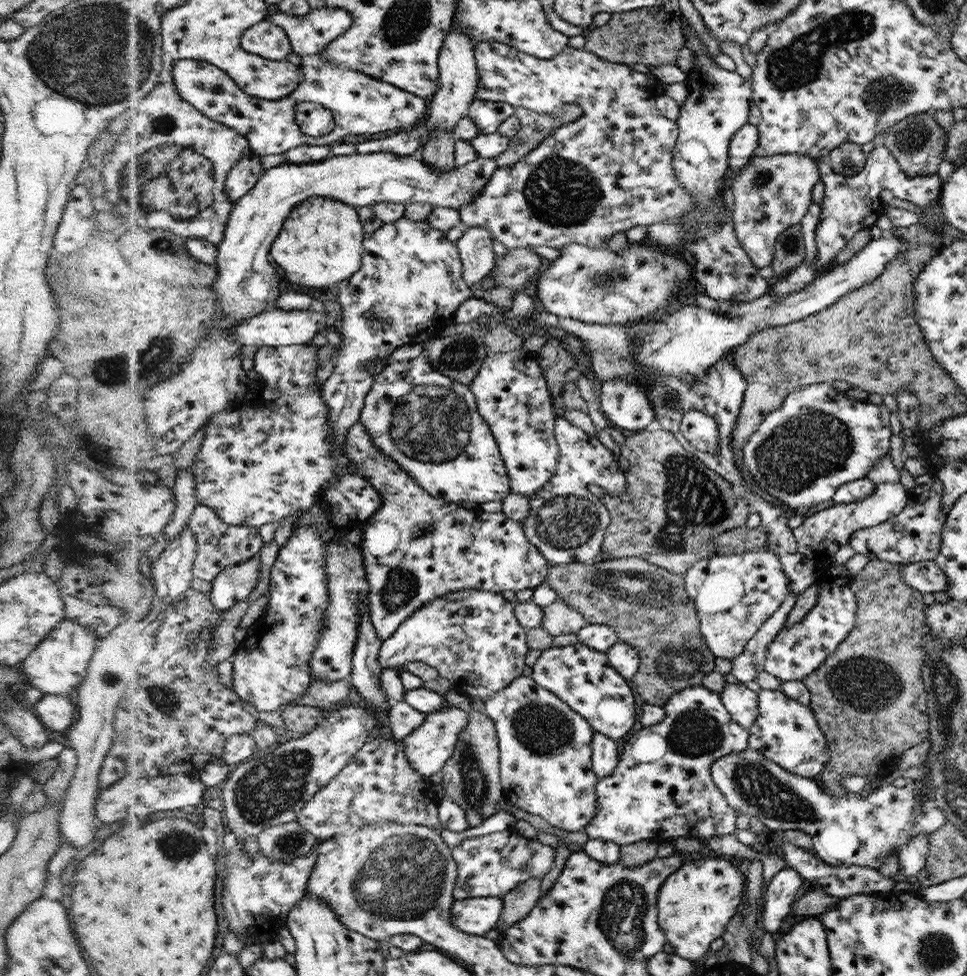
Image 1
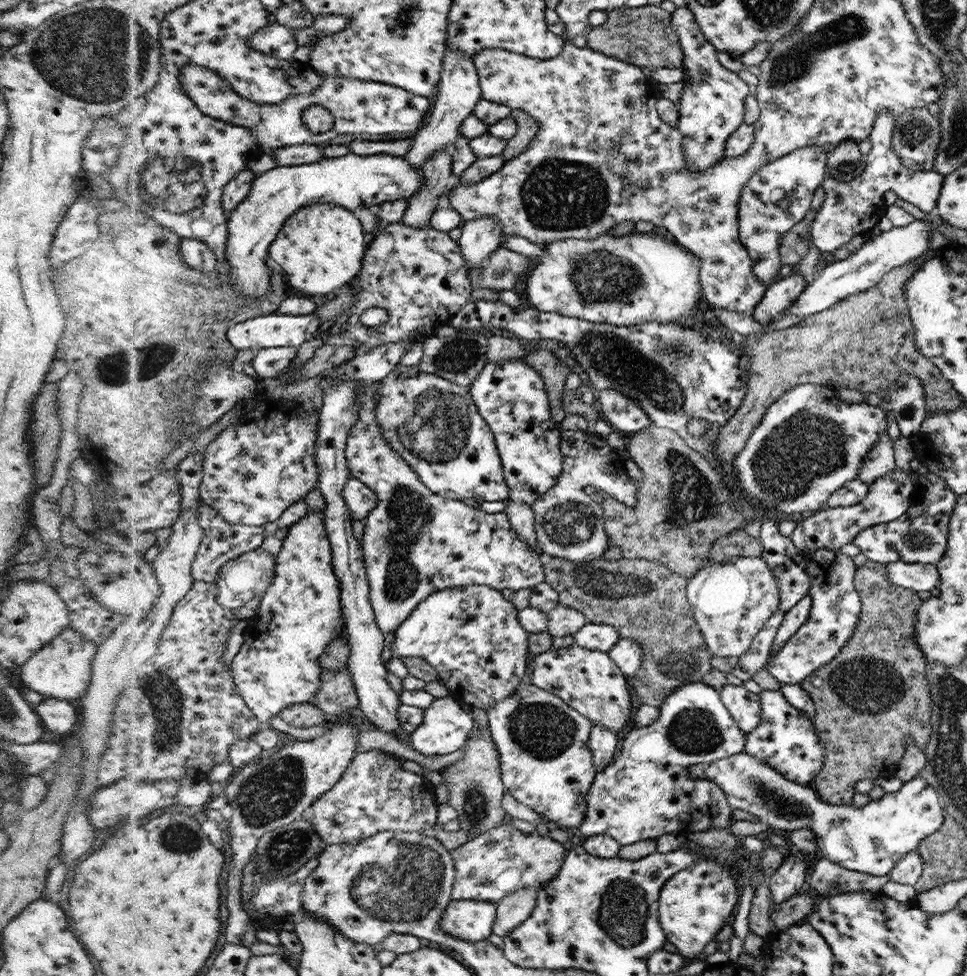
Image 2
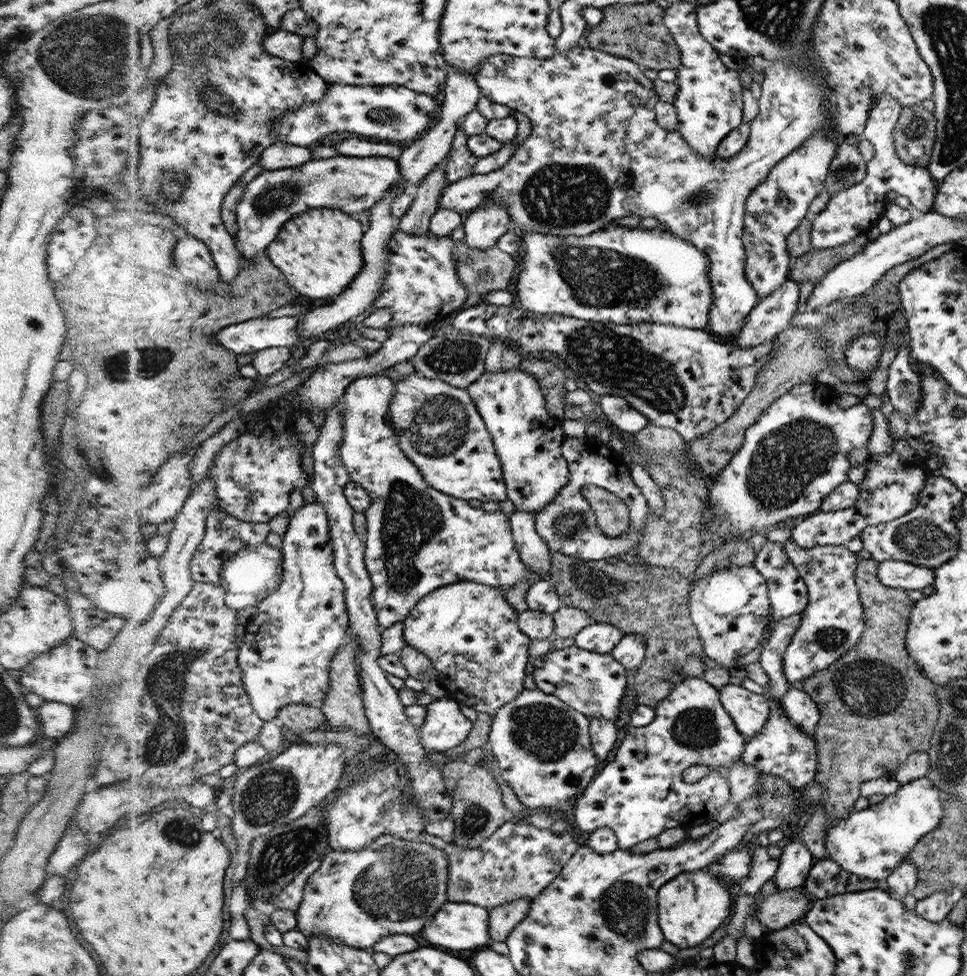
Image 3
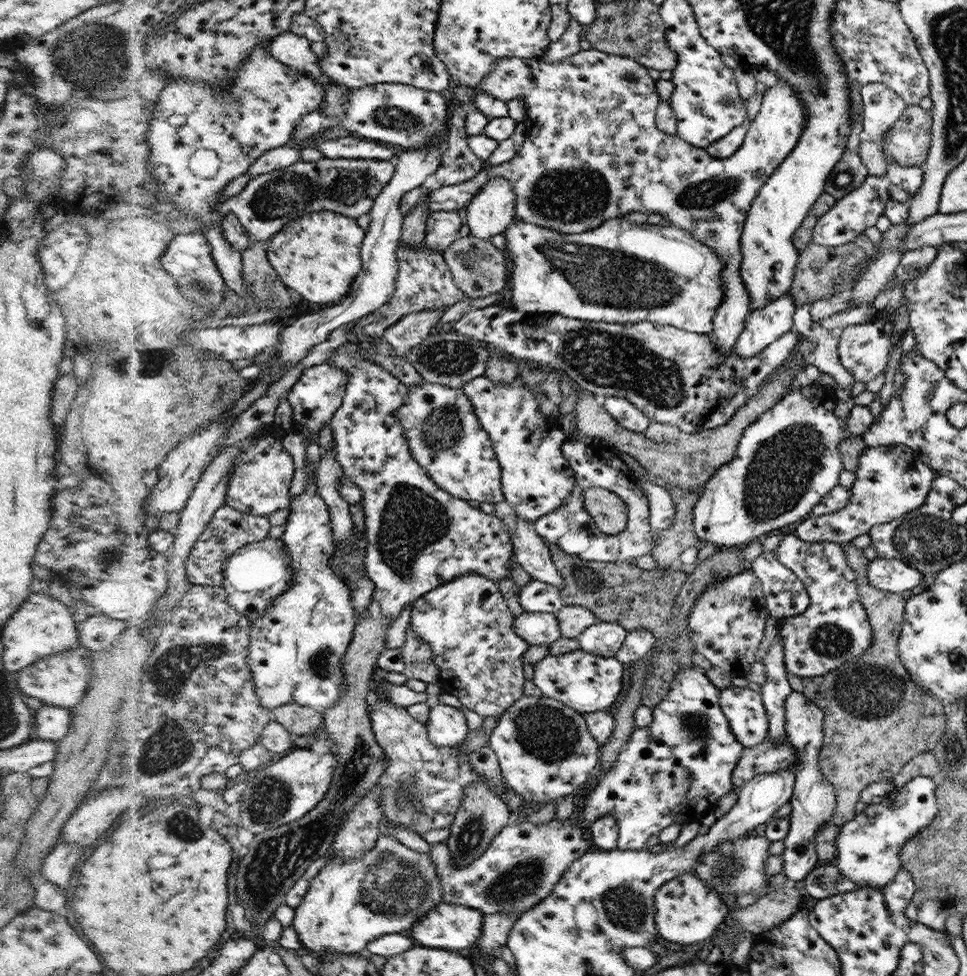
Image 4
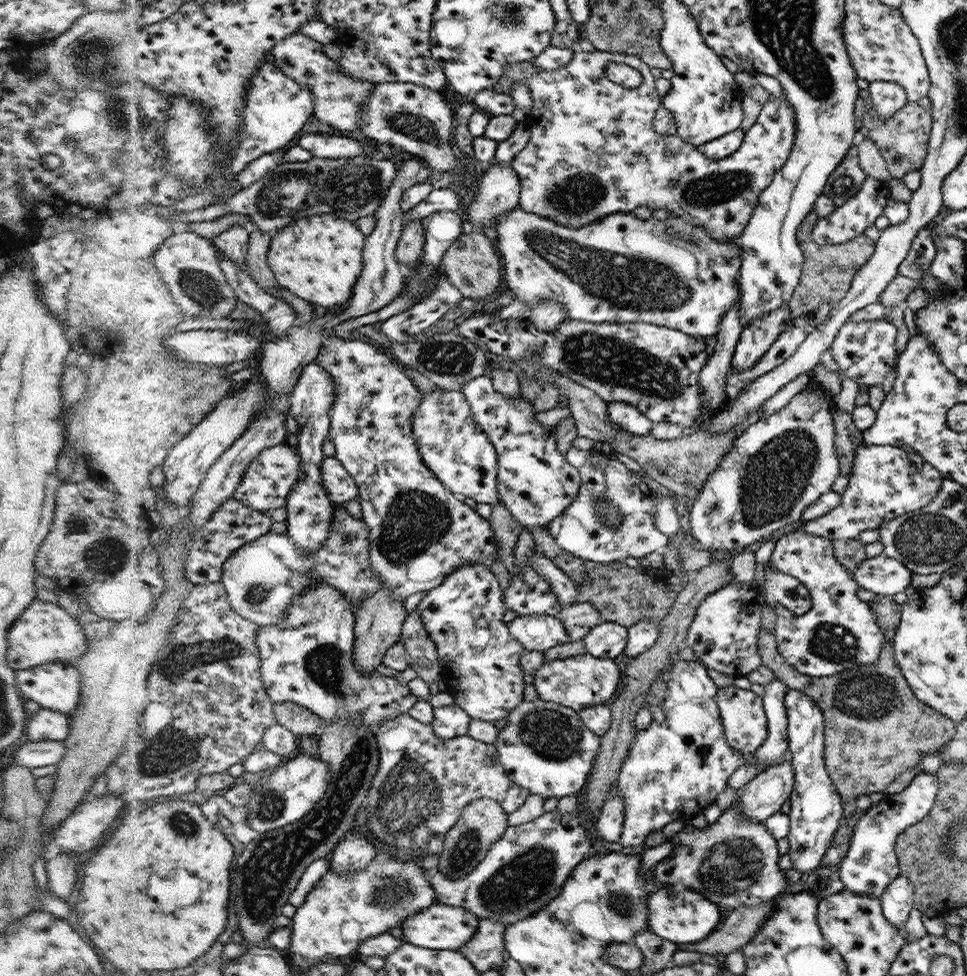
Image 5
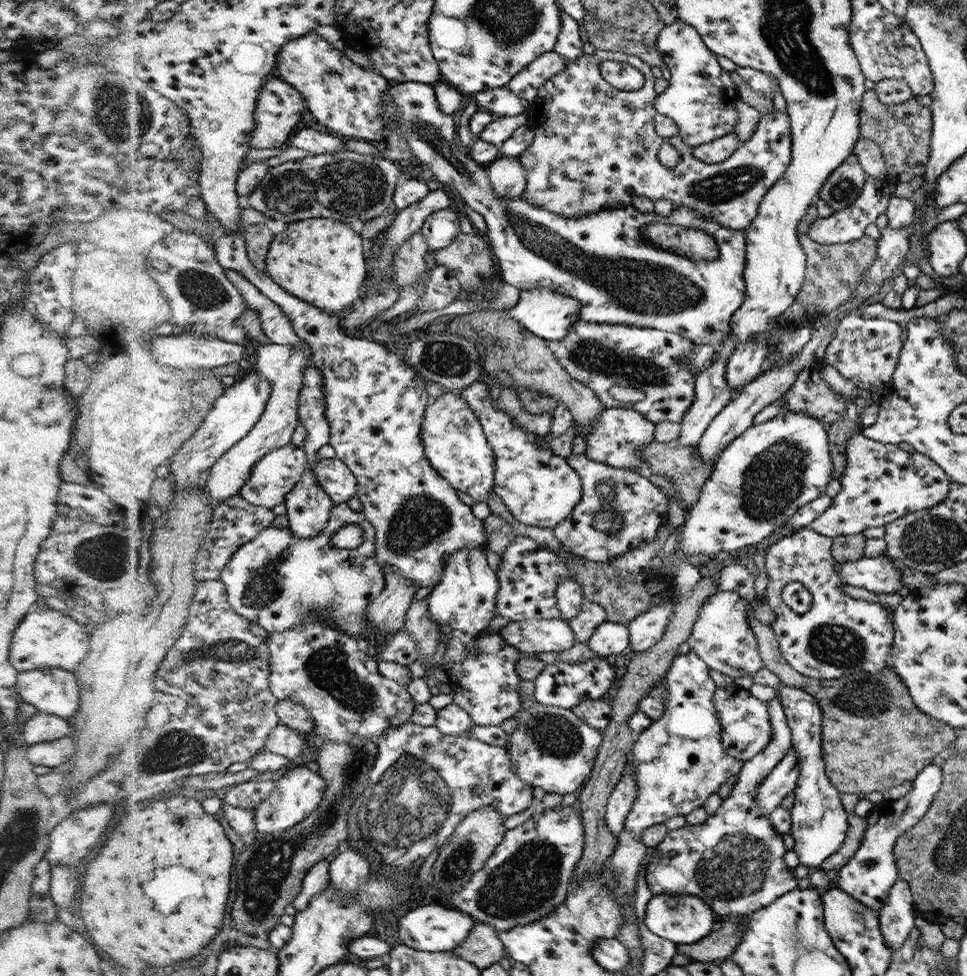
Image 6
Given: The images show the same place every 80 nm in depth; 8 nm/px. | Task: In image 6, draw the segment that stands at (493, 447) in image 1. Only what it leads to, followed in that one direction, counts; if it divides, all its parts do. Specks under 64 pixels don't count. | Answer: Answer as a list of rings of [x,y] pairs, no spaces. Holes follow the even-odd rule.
[[[444,390],[442,396],[428,404],[423,420],[422,442],[426,446],[427,460],[436,472],[442,474],[444,480],[450,482],[457,491],[469,494],[476,503],[487,500],[494,486],[494,455],[478,417],[459,392]]]

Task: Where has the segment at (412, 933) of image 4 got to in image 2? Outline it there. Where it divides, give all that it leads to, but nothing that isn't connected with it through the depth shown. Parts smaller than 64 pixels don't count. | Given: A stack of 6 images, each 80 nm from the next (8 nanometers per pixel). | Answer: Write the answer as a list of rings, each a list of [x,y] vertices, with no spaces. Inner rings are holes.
[[[454,899],[446,909],[439,928],[458,941],[482,942],[488,940],[497,918],[497,904],[486,900]]]

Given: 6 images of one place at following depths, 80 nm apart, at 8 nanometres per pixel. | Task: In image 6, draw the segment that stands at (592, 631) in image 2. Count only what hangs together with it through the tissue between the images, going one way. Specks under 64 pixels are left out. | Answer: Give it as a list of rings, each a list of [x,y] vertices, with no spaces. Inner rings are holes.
[[[608,620],[597,626],[594,634],[587,640],[590,650],[602,658],[620,654],[628,648],[630,642],[630,629],[627,625]]]

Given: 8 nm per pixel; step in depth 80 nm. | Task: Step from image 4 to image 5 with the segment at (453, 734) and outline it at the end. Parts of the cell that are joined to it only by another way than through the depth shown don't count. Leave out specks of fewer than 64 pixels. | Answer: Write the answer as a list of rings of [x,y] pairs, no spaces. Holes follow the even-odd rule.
[[[459,705],[433,707],[432,726],[441,739],[466,735],[471,716]]]

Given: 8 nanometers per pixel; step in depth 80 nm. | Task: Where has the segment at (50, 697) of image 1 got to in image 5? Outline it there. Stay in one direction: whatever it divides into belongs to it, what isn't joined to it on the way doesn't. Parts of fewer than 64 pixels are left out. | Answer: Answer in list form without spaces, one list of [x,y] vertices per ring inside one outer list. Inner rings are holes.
[[[42,708],[28,716],[26,734],[32,742],[43,740],[63,741],[70,725],[66,714],[50,708]]]

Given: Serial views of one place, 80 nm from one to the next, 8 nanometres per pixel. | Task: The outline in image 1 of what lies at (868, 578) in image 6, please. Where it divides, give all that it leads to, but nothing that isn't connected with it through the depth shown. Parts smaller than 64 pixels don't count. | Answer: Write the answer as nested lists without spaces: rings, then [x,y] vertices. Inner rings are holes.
[[[920,560],[900,567],[901,579],[918,592],[934,594],[950,587],[946,572],[933,560]]]

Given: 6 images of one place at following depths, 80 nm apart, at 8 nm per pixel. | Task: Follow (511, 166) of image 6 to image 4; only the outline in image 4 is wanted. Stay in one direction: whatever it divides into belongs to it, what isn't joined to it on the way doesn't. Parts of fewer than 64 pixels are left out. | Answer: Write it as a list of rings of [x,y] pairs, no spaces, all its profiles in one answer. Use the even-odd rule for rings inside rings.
[[[505,178],[490,180],[475,200],[466,207],[466,220],[470,235],[489,241],[496,234],[503,234],[515,216],[515,186]]]

